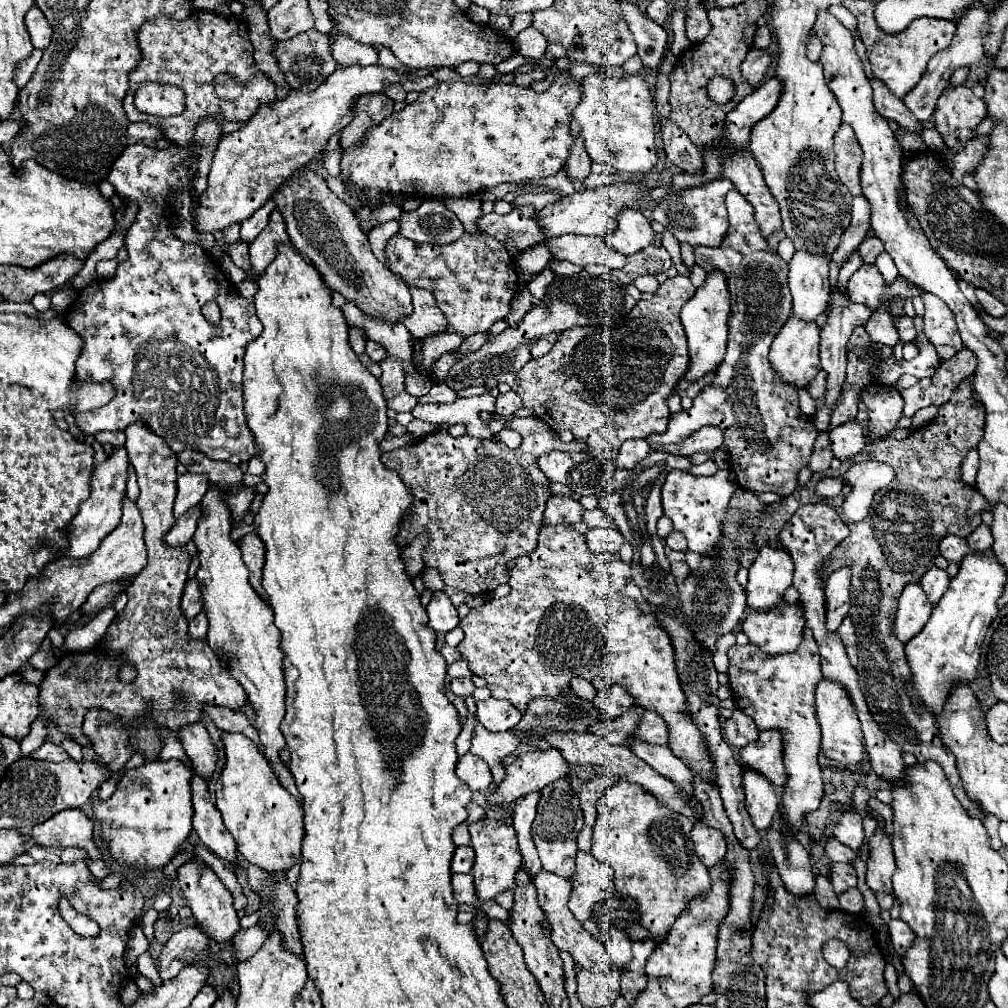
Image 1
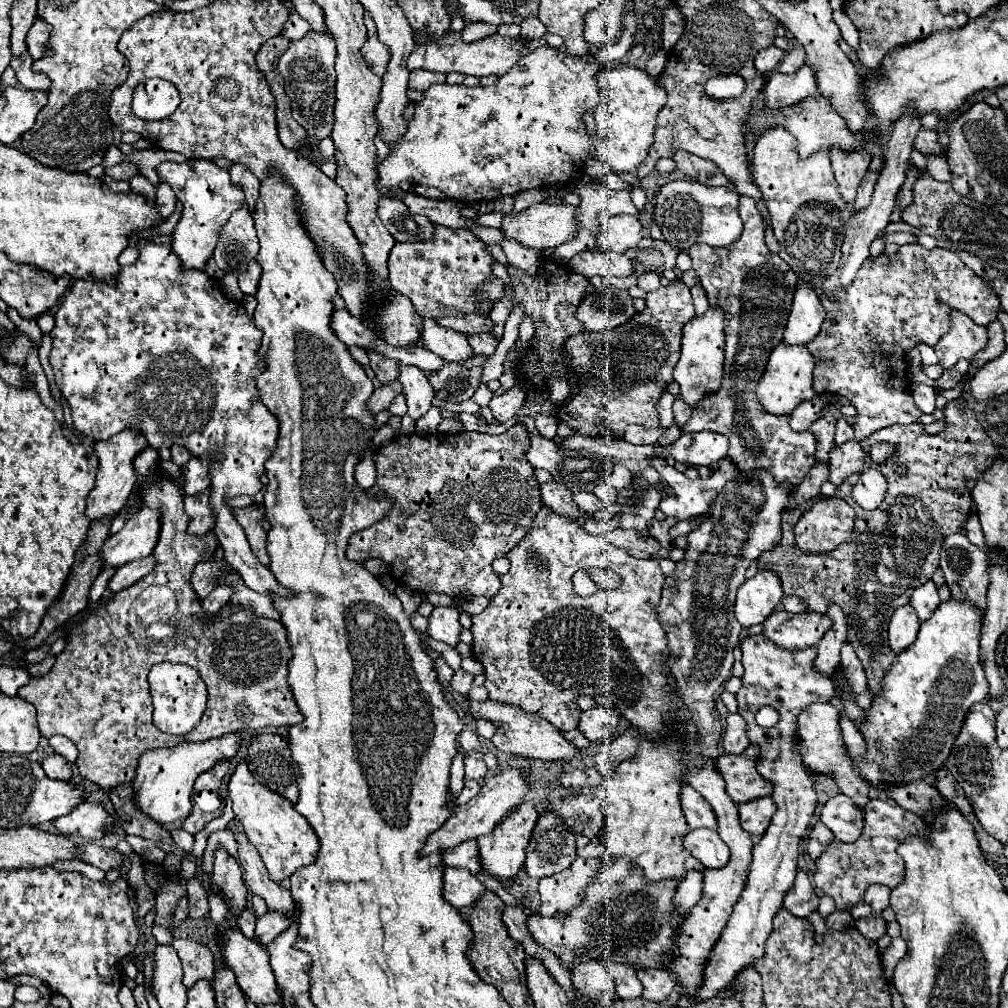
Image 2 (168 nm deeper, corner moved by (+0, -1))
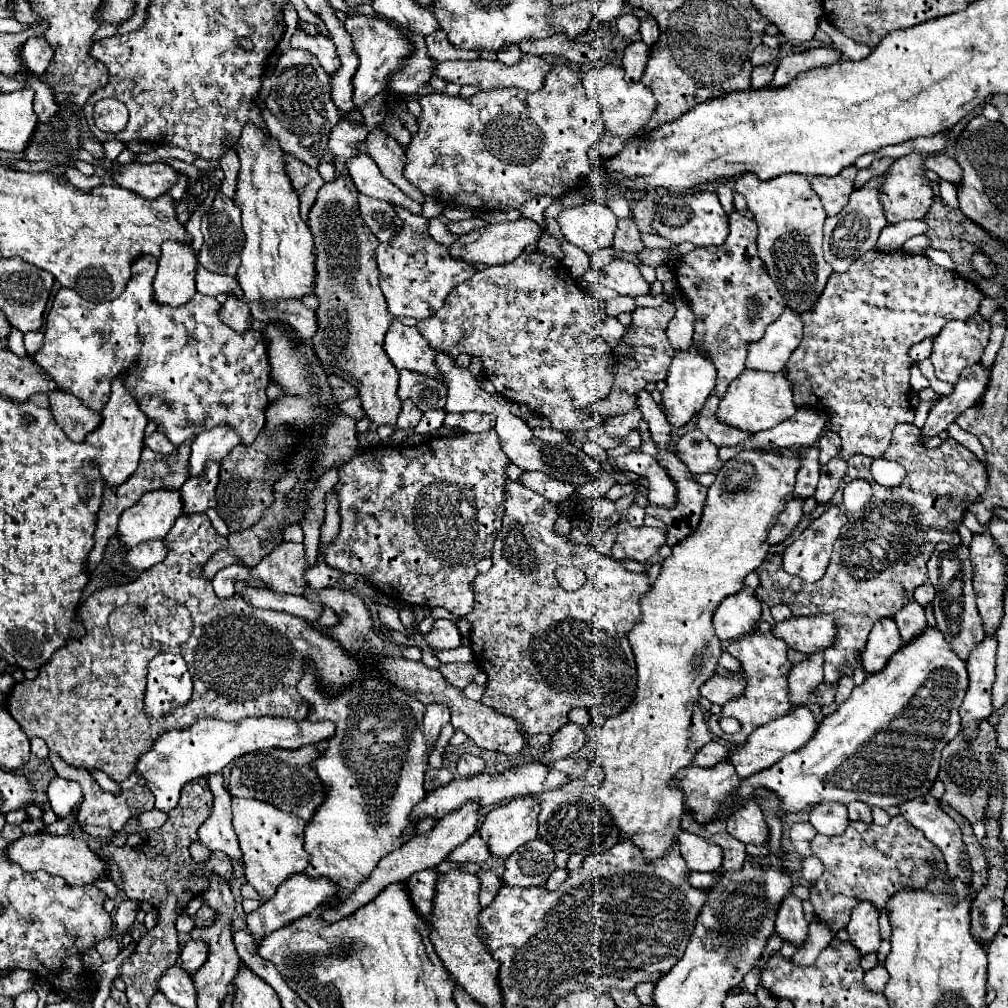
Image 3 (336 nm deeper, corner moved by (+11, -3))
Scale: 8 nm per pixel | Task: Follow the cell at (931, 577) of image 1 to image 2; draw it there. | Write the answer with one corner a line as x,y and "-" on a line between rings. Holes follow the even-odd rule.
931,580
927,584
921,584
919,588
913,590
913,596
911,596
909,604
915,608
915,612
917,612
917,616
919,616
921,622
929,620
933,616
933,612
941,604
941,600
937,596
937,586

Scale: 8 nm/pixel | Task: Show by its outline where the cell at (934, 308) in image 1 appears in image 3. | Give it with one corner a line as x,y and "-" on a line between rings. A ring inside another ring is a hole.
980,314
972,316
970,322
964,320
952,320
944,326
944,330
934,338
934,348
932,348
932,364
936,370
936,376
944,382
956,384
960,370
966,366
972,366
972,362
980,362
982,352
988,344
988,336
990,336
990,322
986,322

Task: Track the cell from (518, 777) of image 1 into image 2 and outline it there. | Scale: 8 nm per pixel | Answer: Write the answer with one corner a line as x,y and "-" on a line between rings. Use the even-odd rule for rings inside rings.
503,770
501,774
487,778
485,784
481,786
479,794
473,800
453,808
453,812
451,812
453,816
447,818
447,822
429,836
425,848
419,850
419,856
429,856
431,852
445,852
465,840
479,838
479,836
491,832
511,810
515,810
515,806
519,806
523,802
525,794
527,794
527,782
525,782
521,770

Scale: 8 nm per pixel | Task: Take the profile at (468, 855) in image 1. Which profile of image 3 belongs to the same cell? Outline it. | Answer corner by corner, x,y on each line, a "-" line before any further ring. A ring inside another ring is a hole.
472,834
462,846
458,846
456,850
452,850
446,860
448,860
448,862
454,862
454,864
466,864
466,862
476,862
476,864
480,864
480,862
484,862
486,858
490,858
488,848
480,842
478,834

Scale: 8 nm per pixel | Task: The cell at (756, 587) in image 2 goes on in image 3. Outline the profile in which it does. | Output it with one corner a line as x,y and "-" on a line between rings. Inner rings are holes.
740,590
724,598
724,602
720,602
720,606
716,608
714,630
722,640
742,638
756,628
760,614
760,600
754,596
754,592

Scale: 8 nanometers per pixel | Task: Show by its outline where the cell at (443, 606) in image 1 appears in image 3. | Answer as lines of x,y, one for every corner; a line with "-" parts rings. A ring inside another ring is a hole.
436,620
432,630
428,634
424,634
424,640
426,644
432,648
432,650
448,650
448,648
458,648
462,642
460,642
460,632
456,628
454,622
450,620

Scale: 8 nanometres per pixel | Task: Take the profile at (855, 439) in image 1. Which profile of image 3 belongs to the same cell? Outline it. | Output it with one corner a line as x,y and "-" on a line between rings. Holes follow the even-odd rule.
840,456
832,458
828,464
822,466
820,482
818,482
818,488
816,488
816,494
814,494
818,504
826,504
826,502
832,500
834,492
842,484
842,478
844,478
846,470
848,470
848,462

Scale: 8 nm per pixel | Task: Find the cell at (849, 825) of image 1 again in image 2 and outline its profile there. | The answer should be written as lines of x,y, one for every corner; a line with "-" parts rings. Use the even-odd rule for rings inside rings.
845,794
829,798
821,810
819,820
839,838
841,842
853,842
863,830
863,812

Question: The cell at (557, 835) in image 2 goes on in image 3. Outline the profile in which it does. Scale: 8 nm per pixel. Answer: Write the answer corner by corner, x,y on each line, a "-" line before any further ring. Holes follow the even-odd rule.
534,838
528,844
520,846
520,850
506,858
506,870
502,882
508,886
542,886
548,880
548,874
556,870
554,864
554,848
542,840

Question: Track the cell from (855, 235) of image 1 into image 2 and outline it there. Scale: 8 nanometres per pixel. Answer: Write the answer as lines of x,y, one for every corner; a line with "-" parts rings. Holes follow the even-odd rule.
867,172
867,176
861,180
859,184
859,190
857,190
857,200
855,200
855,210
861,210
869,204
871,200
871,194
873,194
873,186
877,182
877,176
879,172

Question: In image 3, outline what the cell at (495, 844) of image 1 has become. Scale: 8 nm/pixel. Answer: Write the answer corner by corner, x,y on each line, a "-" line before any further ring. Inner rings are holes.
514,798
492,808
478,830
496,858
508,858
518,846
536,838
540,806
530,798

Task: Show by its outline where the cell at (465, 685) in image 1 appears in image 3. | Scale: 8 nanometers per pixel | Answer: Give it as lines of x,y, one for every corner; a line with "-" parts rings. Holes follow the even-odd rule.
466,662
466,664
442,664
440,666
440,672
442,676
446,678
446,682
450,682
452,686
456,688
466,688
472,678
480,672
478,664
476,662

